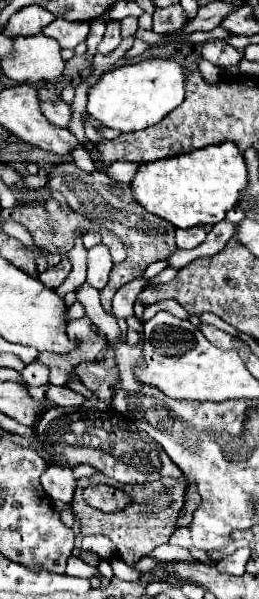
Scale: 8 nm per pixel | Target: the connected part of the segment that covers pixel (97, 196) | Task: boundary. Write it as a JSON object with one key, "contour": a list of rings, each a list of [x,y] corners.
{"contour":[[[60,163],[60,165],[50,165],[48,167],[48,191],[50,197],[52,193],[62,193],[62,197],[66,199],[66,203],[78,211],[80,215],[86,215],[86,219],[92,219],[100,225],[106,225],[110,231],[114,231],[126,245],[126,251],[130,255],[132,263],[140,263],[140,267],[112,267],[110,271],[110,281],[104,287],[104,291],[100,293],[102,299],[102,307],[112,313],[112,297],[114,293],[126,285],[130,279],[142,277],[142,273],[146,271],[146,267],[154,261],[166,260],[168,256],[176,249],[175,231],[176,227],[168,221],[152,215],[144,211],[142,207],[138,207],[138,203],[134,203],[132,199],[132,191],[130,185],[124,183],[114,183],[114,179],[108,179],[106,173],[96,171],[86,175],[82,169],[78,169],[74,163]]]}

